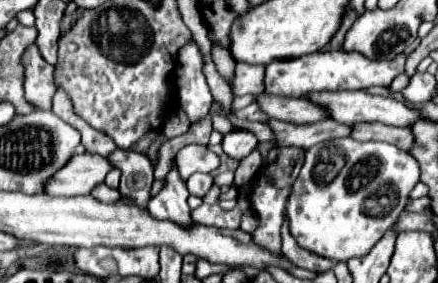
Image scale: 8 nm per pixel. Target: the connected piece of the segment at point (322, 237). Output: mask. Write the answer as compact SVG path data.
M353 138L315 144L305 152L301 172L291 188L289 232L301 248L333 262L361 258L397 222L417 182L417 160L393 144L357 142Z

